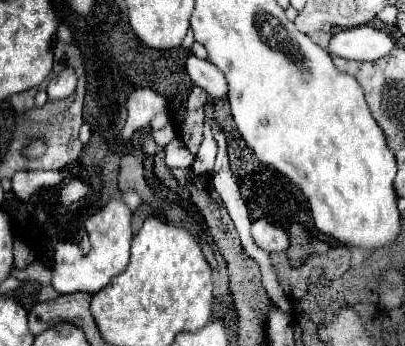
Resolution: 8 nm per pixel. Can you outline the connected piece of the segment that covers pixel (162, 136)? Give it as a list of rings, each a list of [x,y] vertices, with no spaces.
[[[167,124],[167,126],[161,128],[161,130],[151,130],[151,138],[155,140],[157,146],[167,146],[167,144],[175,138],[175,130],[173,130],[171,124]]]

